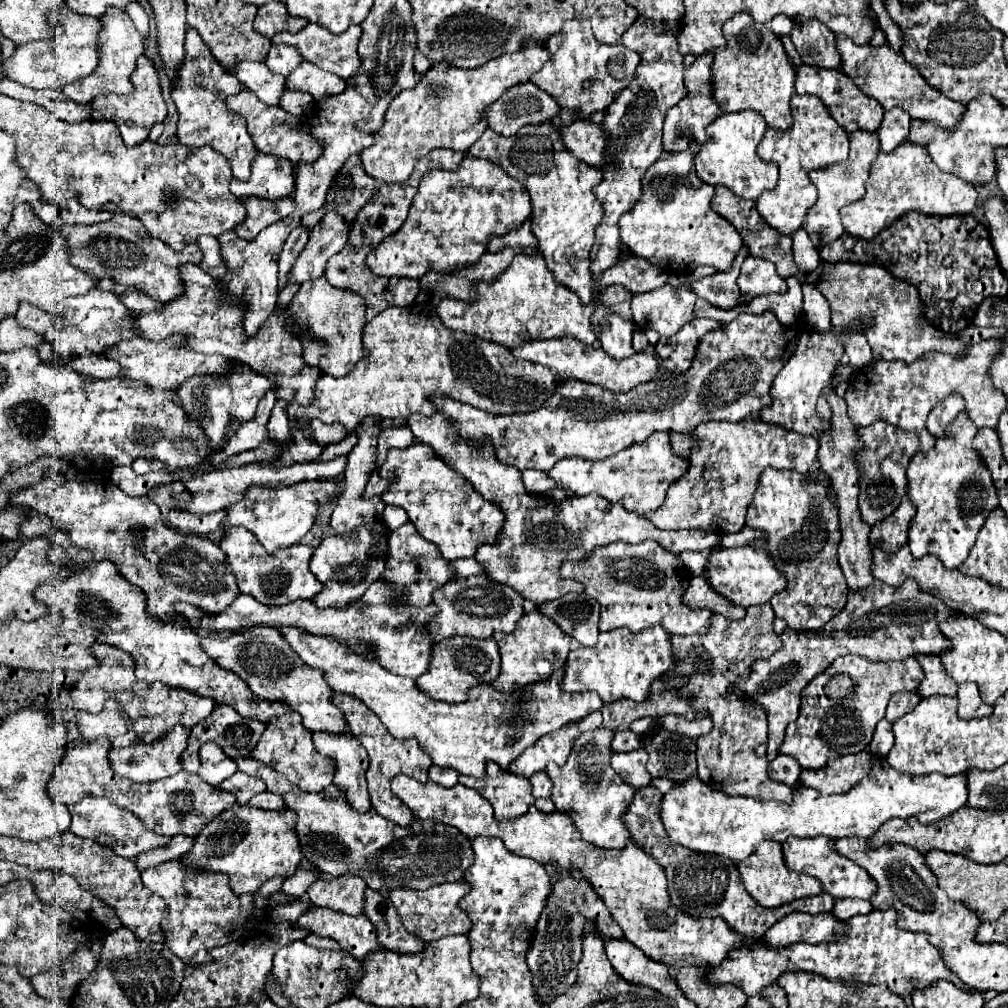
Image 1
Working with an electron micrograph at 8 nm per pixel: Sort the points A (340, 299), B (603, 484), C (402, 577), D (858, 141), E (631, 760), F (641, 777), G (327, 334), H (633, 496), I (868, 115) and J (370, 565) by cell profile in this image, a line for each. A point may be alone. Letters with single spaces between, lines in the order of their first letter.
A G
B H
C
D
E F
I
J

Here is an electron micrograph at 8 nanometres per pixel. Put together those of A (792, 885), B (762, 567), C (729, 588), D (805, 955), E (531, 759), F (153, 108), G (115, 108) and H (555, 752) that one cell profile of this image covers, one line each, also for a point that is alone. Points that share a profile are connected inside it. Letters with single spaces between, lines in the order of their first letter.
A
B C
D
E H
F G

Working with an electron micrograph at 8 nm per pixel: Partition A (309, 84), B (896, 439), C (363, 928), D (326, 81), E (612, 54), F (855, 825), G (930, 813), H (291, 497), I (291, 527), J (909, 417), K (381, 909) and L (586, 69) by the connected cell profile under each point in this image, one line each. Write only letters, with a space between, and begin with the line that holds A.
A D
B
C
E L
F G
H I
J
K

